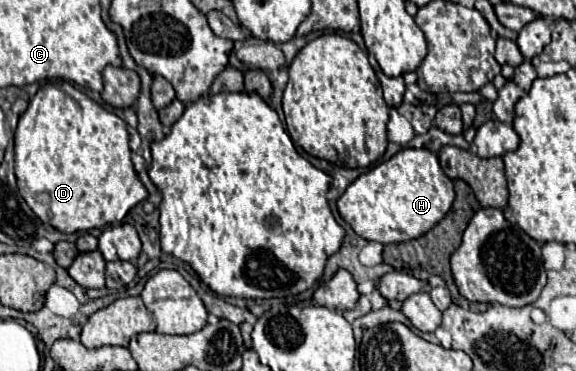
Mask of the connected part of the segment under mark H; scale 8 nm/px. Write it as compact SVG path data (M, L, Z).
M407 147L359 175L339 197L337 209L359 237L387 245L425 235L445 217L453 199L453 181L441 171L437 155L429 149Z

